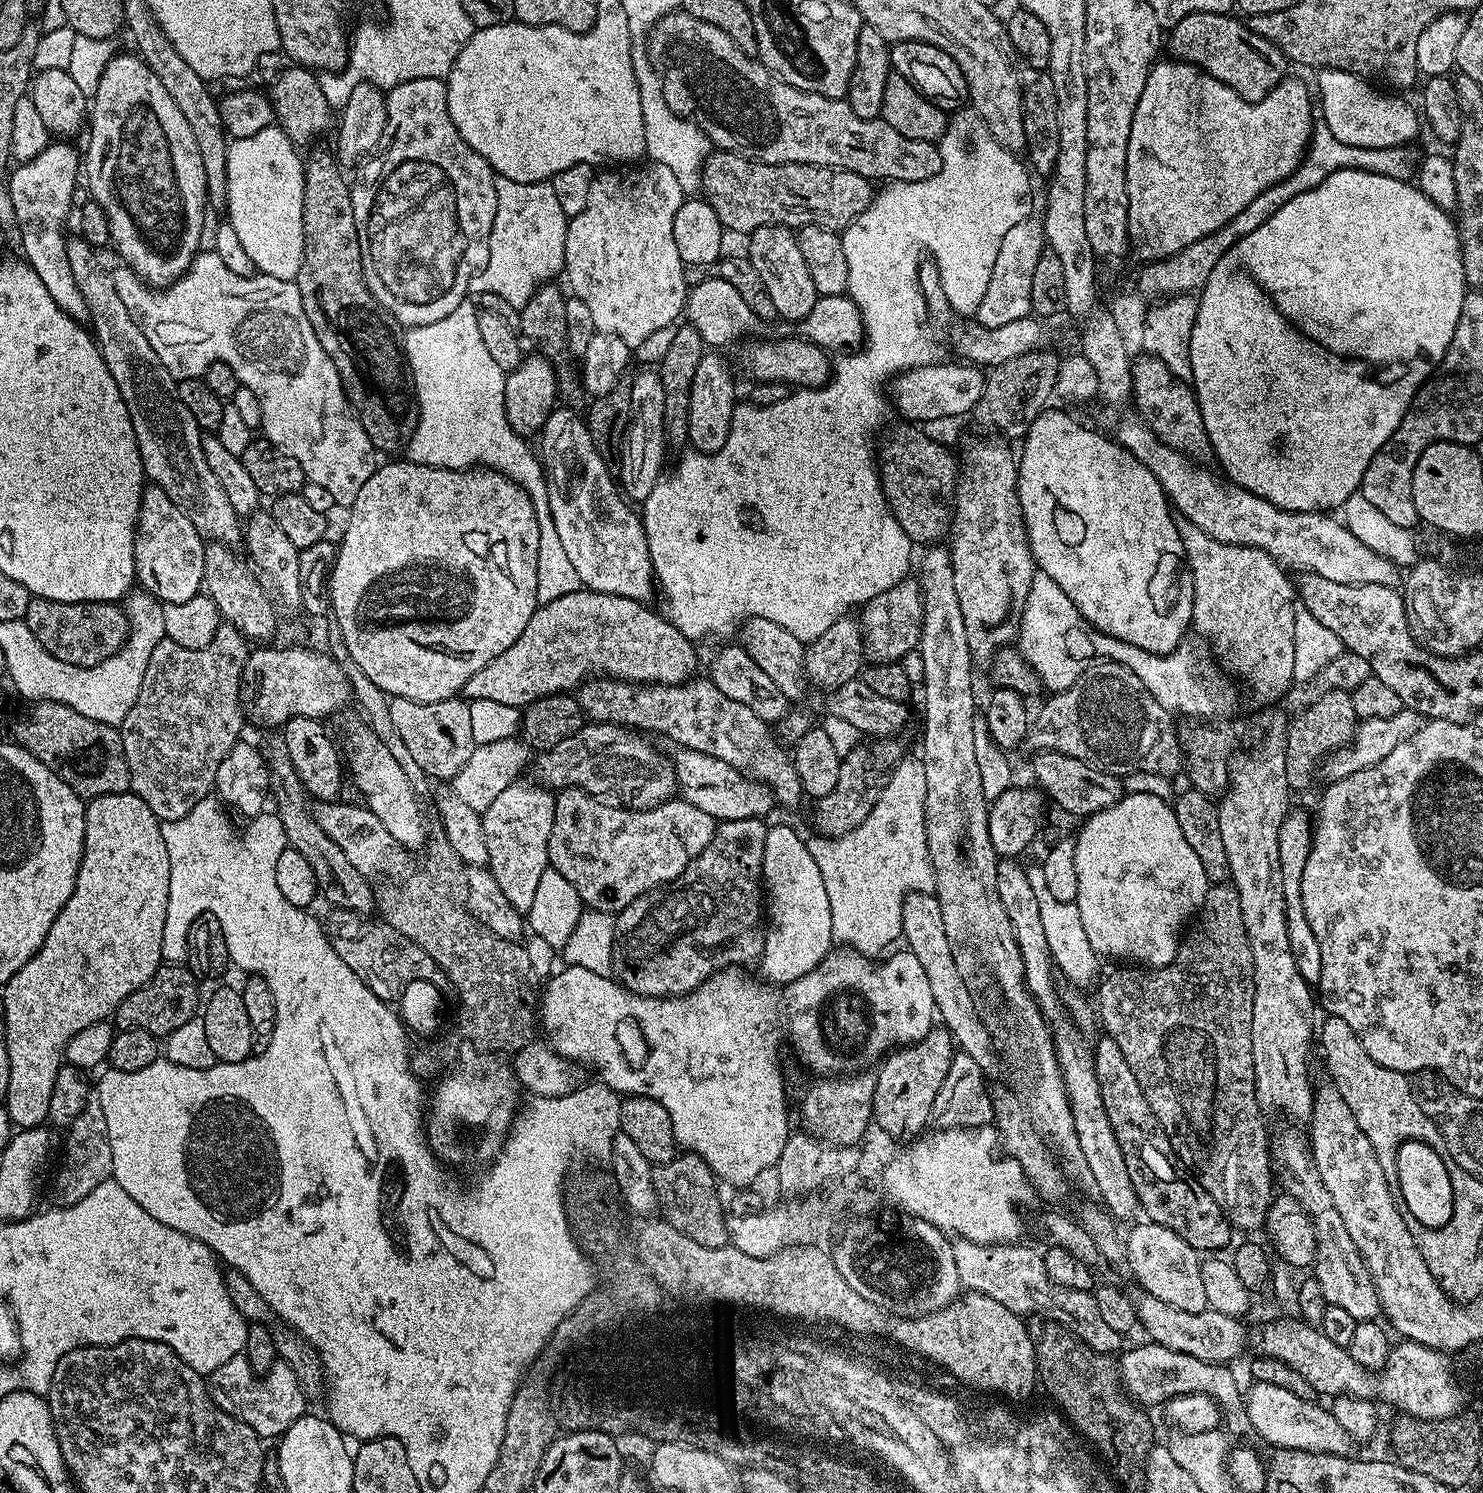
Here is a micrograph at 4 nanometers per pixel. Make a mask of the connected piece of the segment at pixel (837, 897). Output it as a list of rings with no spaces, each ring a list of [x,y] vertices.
[[[909,758],[901,759],[900,763],[895,765],[892,769],[892,775],[888,777],[888,781],[886,782],[886,786],[882,790],[882,794],[878,798],[878,802],[875,804],[875,806],[870,810],[870,814],[866,818],[866,822],[862,822],[862,826],[858,826],[854,830],[850,830],[850,834],[846,834],[845,836],[838,836],[835,838],[816,838],[816,841],[811,841],[810,844],[810,851],[812,853],[812,857],[814,858],[814,862],[816,863],[816,871],[818,873],[818,880],[819,883],[822,885],[822,896],[823,899],[826,901],[826,903],[830,906],[830,922],[832,923],[832,939],[835,941],[837,945],[840,946],[847,946],[850,948],[853,948],[856,952],[860,952],[864,956],[871,956],[873,958],[879,957],[881,953],[880,951],[883,950],[883,948],[891,949],[893,945],[892,943],[895,942],[895,940],[899,941],[901,939],[904,927],[902,926],[902,906],[904,905],[904,898],[905,896],[909,895],[909,893],[915,894],[917,892],[926,892],[931,893],[935,886],[935,872],[932,869],[931,864],[931,858],[930,858],[930,850],[927,849],[927,838],[926,838],[926,823],[925,823],[925,801],[926,801],[926,777],[925,777],[925,771],[923,769],[923,762],[920,758],[914,758],[914,760],[908,760]]]

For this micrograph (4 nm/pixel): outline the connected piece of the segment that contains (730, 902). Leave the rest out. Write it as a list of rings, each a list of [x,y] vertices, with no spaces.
[[[738,818],[717,823],[712,841],[668,884],[652,888],[615,913],[611,975],[639,996],[685,996],[703,980],[726,968],[748,966],[764,954],[762,854],[769,825],[763,819]]]

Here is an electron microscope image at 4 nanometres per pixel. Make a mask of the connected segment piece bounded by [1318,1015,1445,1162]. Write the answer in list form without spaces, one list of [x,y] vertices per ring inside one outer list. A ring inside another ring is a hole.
[[[1325,1015],[1323,1019],[1324,1025],[1321,1028],[1319,1025],[1318,1028],[1318,1048],[1324,1051],[1324,1060],[1332,1075],[1329,1076],[1331,1083],[1336,1085],[1338,1094],[1342,1094],[1342,1098],[1350,1106],[1366,1138],[1370,1138],[1370,1146],[1374,1146],[1377,1158],[1395,1161],[1396,1149],[1408,1140],[1426,1142],[1436,1152],[1443,1153],[1445,1143],[1435,1122],[1419,1109],[1411,1091],[1404,1092],[1405,1073],[1378,1066],[1378,1062],[1374,1062],[1374,1058],[1366,1054],[1350,1022],[1342,1022],[1342,1018],[1330,1015]]]

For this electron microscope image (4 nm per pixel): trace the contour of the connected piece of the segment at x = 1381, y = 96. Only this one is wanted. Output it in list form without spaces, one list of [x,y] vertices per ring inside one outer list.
[[[1333,68],[1319,69],[1316,76],[1316,92],[1322,98],[1320,102],[1319,96],[1318,104],[1322,106],[1324,126],[1334,134],[1334,138],[1346,145],[1358,146],[1359,149],[1405,147],[1422,128],[1419,113],[1414,106],[1413,109],[1398,97],[1401,95],[1379,88],[1365,77]]]

